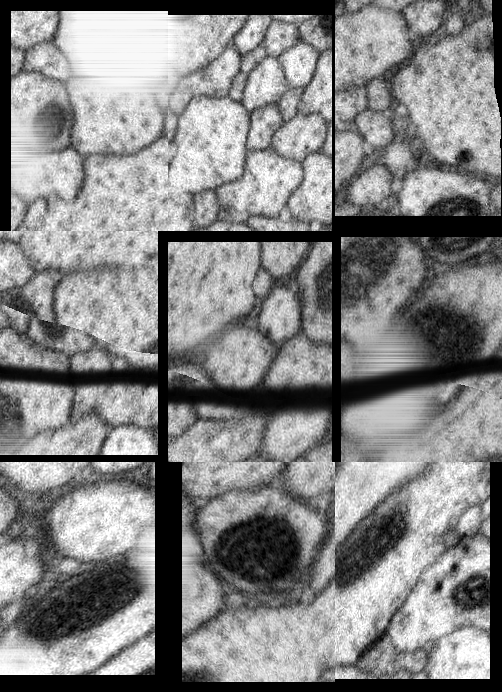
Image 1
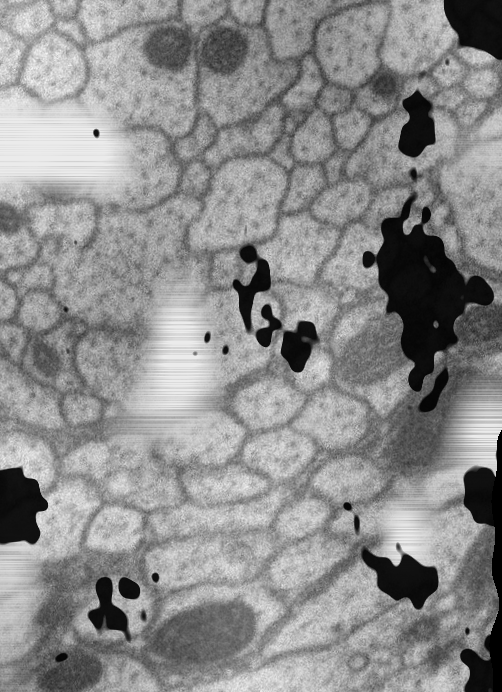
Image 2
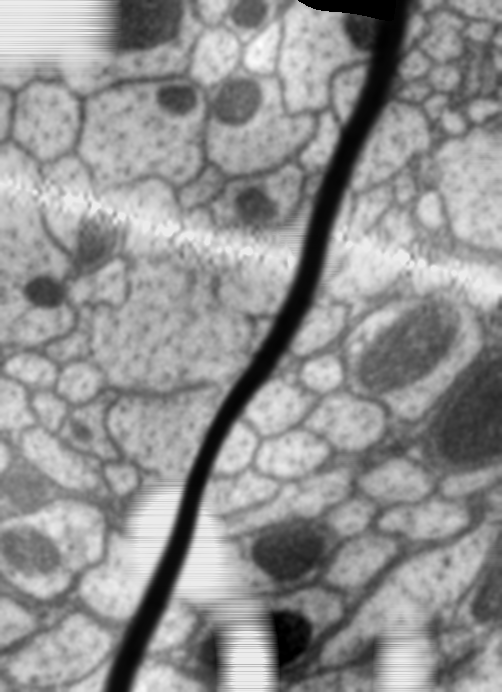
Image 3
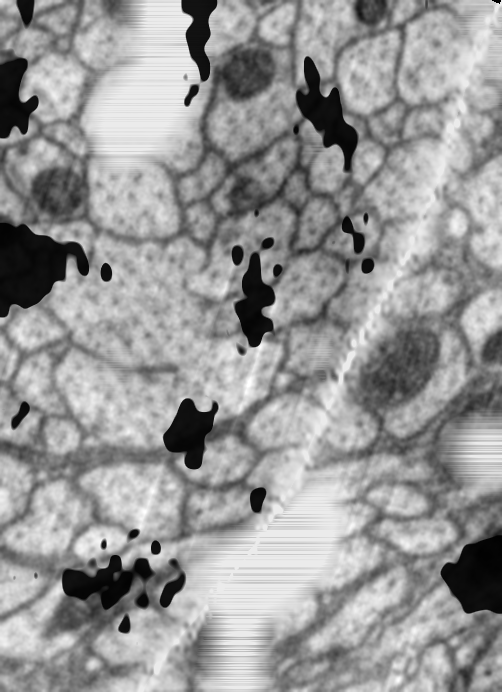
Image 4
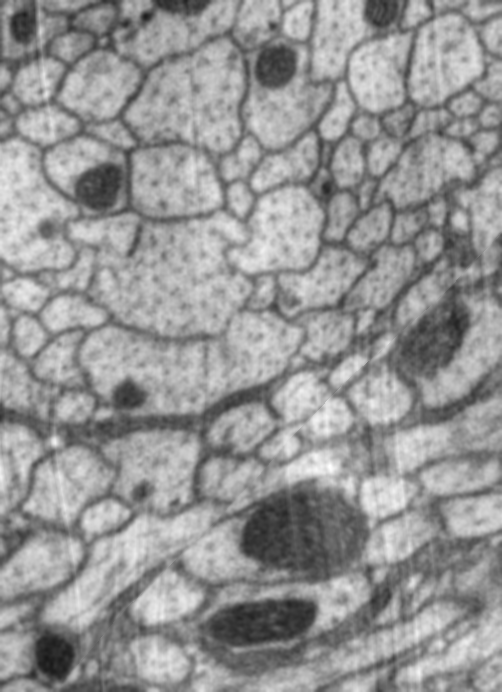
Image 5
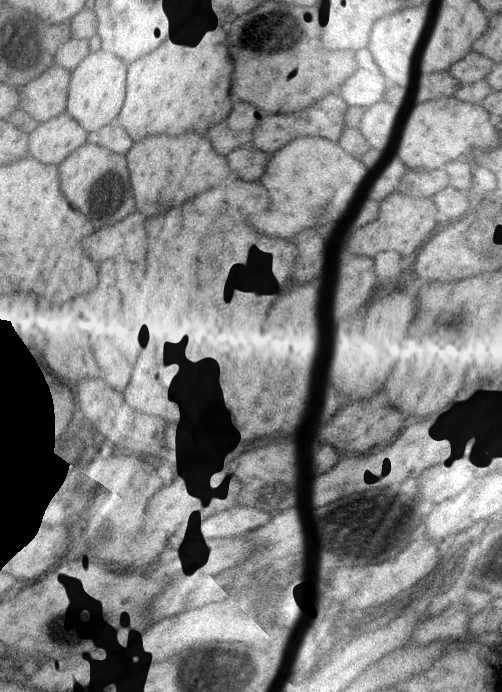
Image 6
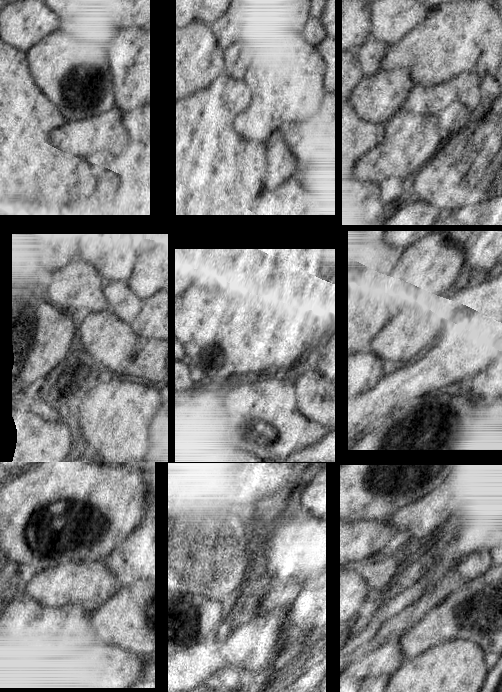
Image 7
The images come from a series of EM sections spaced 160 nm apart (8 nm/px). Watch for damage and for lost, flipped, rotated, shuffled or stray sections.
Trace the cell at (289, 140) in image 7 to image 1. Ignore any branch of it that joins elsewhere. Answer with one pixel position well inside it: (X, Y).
(268, 179)

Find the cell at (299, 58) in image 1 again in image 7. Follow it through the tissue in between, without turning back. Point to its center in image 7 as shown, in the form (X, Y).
(392, 17)

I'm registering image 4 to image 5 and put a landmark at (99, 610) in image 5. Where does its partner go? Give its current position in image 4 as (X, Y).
(93, 619)

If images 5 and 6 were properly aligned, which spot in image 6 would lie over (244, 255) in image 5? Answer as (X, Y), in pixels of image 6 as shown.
(264, 221)

